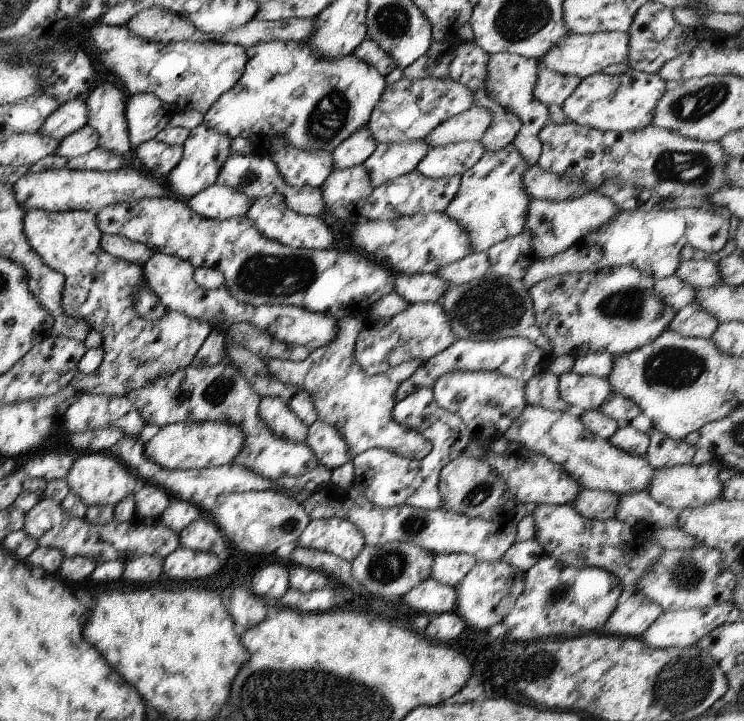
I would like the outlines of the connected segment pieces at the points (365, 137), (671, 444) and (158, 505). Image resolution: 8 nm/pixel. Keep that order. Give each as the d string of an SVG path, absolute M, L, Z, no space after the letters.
M367 127L355 130L333 150L332 170L347 170L347 168L362 165L371 156L376 145L371 134L367 132Z
M657 428L648 429L649 444L647 453L645 452L647 462L653 470L661 468L670 468L675 465L690 464L692 456L696 451L693 446L684 439L671 440Z
M140 483L133 494L134 514L139 518L159 519L160 514L169 506L171 496L159 486Z

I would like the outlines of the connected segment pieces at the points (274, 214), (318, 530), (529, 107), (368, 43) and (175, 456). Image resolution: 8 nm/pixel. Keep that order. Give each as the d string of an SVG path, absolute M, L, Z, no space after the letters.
M271 194L253 201L245 218L269 240L276 240L283 246L307 248L307 250L327 250L333 246L333 234L330 228L317 216L302 215L289 210L279 194Z
M340 518L310 520L295 540L297 548L320 550L350 563L364 547L363 537L348 520Z
M495 53L487 58L487 76L485 76L485 94L487 98L495 100L499 106L507 108L507 112L513 112L519 119L520 127L512 140L515 150L521 154L525 164L534 165L540 155L540 142L538 132L547 120L547 108L544 104L533 100L532 90L536 81L537 68L533 58L520 57L515 54Z
M365 37L361 44L353 50L352 55L357 60L366 62L367 66L375 68L381 76L384 76L385 84L393 84L402 77L401 68L397 68L393 60L389 58L389 54L385 54L370 38Z
M176 422L159 427L141 446L149 462L167 470L193 470L231 463L243 446L243 431L227 422Z

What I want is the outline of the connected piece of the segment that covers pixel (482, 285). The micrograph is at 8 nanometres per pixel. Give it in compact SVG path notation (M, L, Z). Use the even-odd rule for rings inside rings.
M487 272L481 278L455 285L448 284L447 290L437 298L439 306L449 318L449 328L456 339L476 341L497 340L497 338L536 335L535 317L528 289L519 280Z

